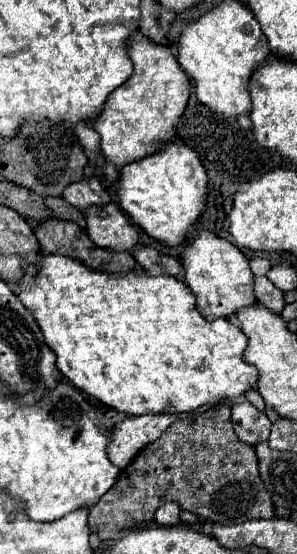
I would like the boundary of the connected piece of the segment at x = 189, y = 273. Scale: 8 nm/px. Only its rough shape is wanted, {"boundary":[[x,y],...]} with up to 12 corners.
{"boundary":[[200,231],[184,279],[208,319],[256,303],[248,259]]}

